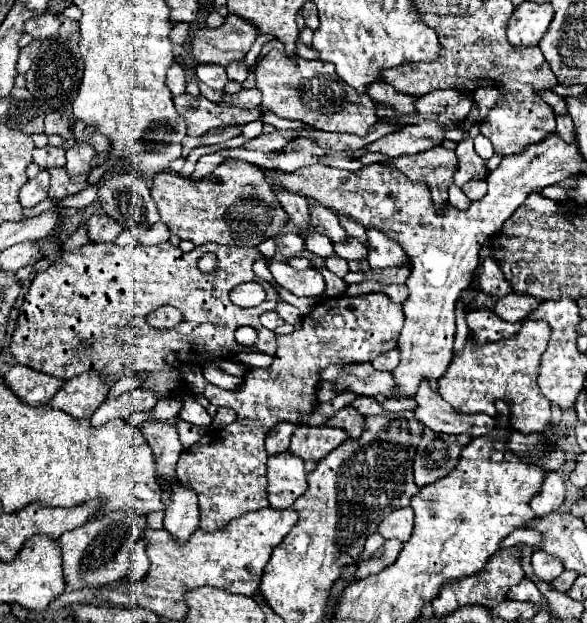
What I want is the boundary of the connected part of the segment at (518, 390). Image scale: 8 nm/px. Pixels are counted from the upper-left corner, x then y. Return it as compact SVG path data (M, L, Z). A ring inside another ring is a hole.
M526 320L520 332L516 332L510 340L484 344L480 348L466 344L464 350L454 356L446 374L438 380L438 394L460 414L484 412L494 418L498 416L496 400L504 400L510 408L510 426L516 432L544 432L550 424L550 402L540 394L536 376L548 340L550 328L546 322Z

